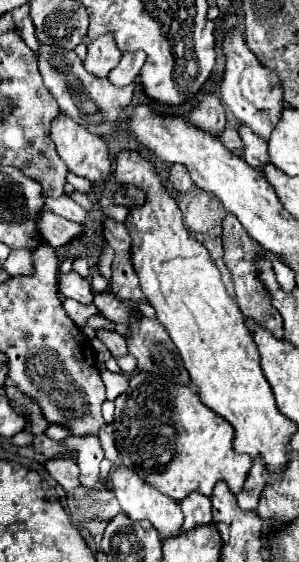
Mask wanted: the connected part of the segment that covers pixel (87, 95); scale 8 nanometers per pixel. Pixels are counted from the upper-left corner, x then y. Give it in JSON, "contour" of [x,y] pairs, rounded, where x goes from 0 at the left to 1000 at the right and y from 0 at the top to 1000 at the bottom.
{"contour":[[[134,78],[127,125],[147,139],[154,157],[187,174],[214,203],[227,203],[241,214],[254,214],[288,228],[328,228],[334,221],[361,217],[355,238],[381,231],[381,221],[401,210],[401,196],[421,192],[448,171],[448,146],[428,149],[421,157],[388,157],[381,149],[368,149],[361,139],[341,142],[334,135],[301,135],[301,128],[288,128],[281,121],[281,110],[254,100],[247,89],[221,93],[214,85],[154,85],[154,78]]]}

